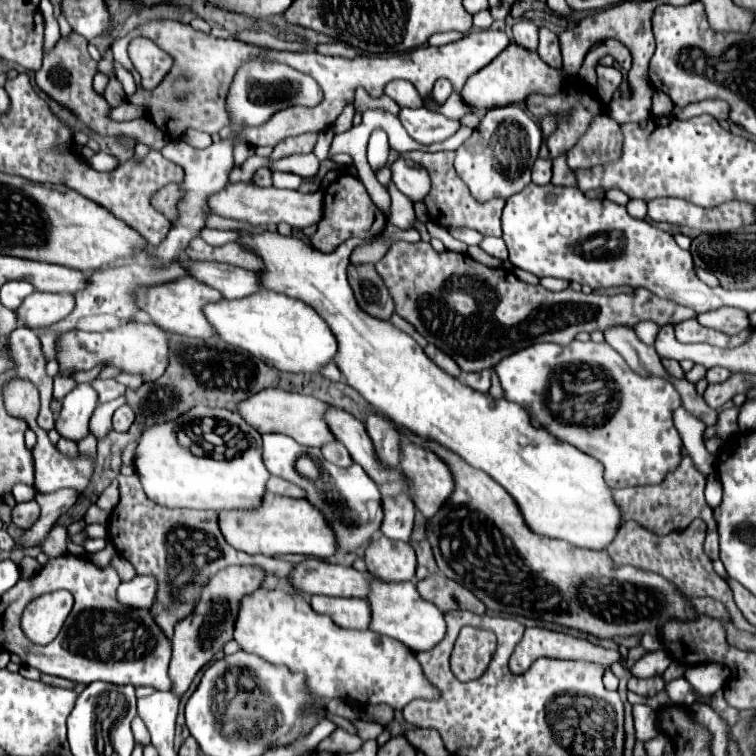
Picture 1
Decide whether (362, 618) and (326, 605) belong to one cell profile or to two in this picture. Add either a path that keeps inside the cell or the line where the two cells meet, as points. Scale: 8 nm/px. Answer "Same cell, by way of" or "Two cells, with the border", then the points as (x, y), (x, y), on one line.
Same cell, by way of (347, 606)

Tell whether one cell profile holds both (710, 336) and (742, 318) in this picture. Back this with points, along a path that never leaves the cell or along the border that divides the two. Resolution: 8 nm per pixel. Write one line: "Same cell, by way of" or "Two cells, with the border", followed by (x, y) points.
Two cells, with the border (696, 318), (700, 325), (720, 330), (729, 336), (736, 336), (750, 326)

